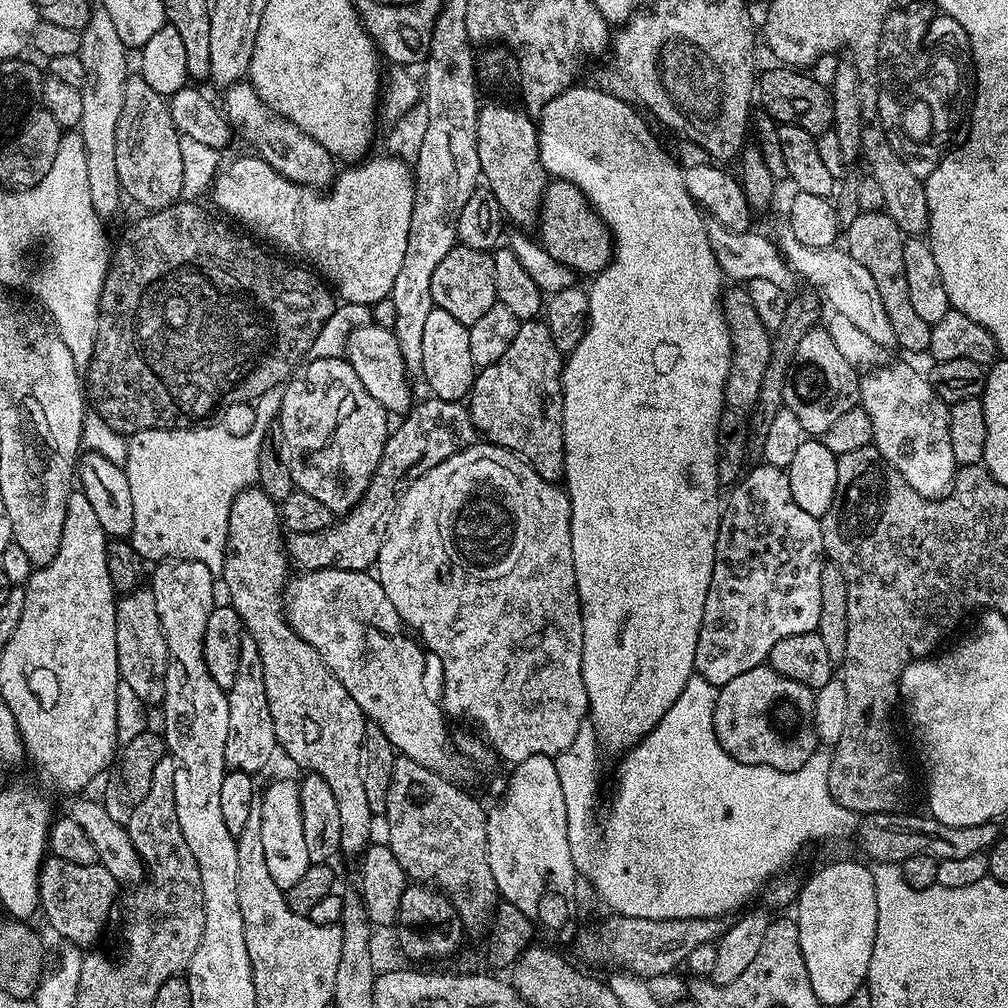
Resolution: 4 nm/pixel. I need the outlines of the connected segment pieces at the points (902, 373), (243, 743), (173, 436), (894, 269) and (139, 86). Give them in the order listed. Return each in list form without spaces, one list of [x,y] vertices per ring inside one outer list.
[[[888,364],[877,366],[865,371],[860,376],[859,407],[870,414],[870,422],[874,426],[872,444],[880,451],[880,457],[902,474],[906,482],[918,494],[922,494],[927,500],[937,499],[951,489],[953,480],[956,479],[958,465],[954,458],[954,450],[950,447],[950,418],[948,417],[948,405],[932,388],[927,375],[908,364]]]
[[[247,634],[242,638],[242,650],[238,654],[238,675],[234,677],[234,686],[230,686],[227,690],[228,705],[230,706],[230,730],[226,734],[226,765],[229,769],[237,772],[247,772],[249,774],[257,774],[272,760],[272,755],[277,755],[278,745],[276,742],[276,735],[274,734],[274,722],[270,718],[270,706],[266,702],[266,678],[262,676],[262,658],[258,656],[258,646],[254,644],[254,638]]]
[[[197,426],[194,428],[155,428],[154,430],[142,430],[133,432],[127,437],[127,456],[125,457],[122,467],[126,478],[130,482],[130,498],[134,502],[134,526],[130,543],[137,555],[144,562],[164,562],[174,560],[193,560],[202,562],[206,570],[214,574],[223,573],[224,556],[228,553],[228,519],[230,518],[230,506],[234,498],[245,488],[251,488],[257,483],[256,475],[258,474],[258,454],[260,453],[261,437],[256,434],[246,436],[236,436],[233,432],[228,431],[223,426],[217,428],[204,428],[208,426]]]
[[[862,212],[843,233],[842,240],[846,250],[874,278],[878,294],[882,297],[882,306],[886,306],[886,318],[890,318],[890,327],[894,330],[895,347],[905,348],[908,352],[928,352],[932,325],[917,315],[909,297],[909,284],[906,282],[903,246],[906,236],[887,212]]]
[[[129,75],[126,86],[122,90],[122,115],[118,118],[118,134],[114,134],[114,162],[118,166],[118,182],[123,195],[128,196],[144,210],[169,208],[182,196],[182,150],[181,134],[171,118],[169,101],[152,89],[140,75]]]

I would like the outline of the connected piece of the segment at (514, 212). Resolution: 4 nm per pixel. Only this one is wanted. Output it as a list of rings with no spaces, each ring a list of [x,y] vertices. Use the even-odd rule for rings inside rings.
[[[484,104],[477,118],[478,162],[483,183],[494,194],[501,213],[511,223],[513,220],[517,229],[535,229],[540,203],[550,183],[548,171],[540,161],[537,121],[523,107],[515,108],[512,104]]]

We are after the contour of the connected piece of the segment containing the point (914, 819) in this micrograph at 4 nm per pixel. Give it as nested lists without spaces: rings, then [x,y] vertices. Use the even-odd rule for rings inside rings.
[[[868,814],[859,821],[854,833],[860,839],[860,848],[869,856],[867,859],[880,860],[881,865],[899,864],[901,860],[914,854],[926,854],[942,861],[946,858],[967,858],[970,854],[987,853],[996,843],[998,831],[996,824],[989,822],[978,826],[946,826],[932,819],[931,815],[896,816],[897,814]]]

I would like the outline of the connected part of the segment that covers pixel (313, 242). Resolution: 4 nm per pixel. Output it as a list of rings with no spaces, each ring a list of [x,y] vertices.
[[[255,154],[247,155],[248,156],[238,157],[236,164],[230,165],[229,168],[227,165],[227,167],[217,175],[214,181],[216,204],[225,212],[223,215],[225,217],[233,216],[233,218],[228,218],[235,221],[237,225],[245,224],[245,226],[249,228],[247,231],[251,233],[253,237],[261,238],[260,236],[265,236],[265,238],[269,240],[269,242],[267,241],[269,245],[277,244],[278,247],[285,248],[286,251],[293,252],[296,256],[304,255],[305,258],[309,260],[307,263],[311,265],[313,269],[319,270],[323,279],[335,289],[341,301],[367,304],[369,306],[376,305],[375,303],[377,300],[387,301],[392,294],[394,278],[398,274],[398,270],[402,270],[402,258],[406,258],[406,238],[410,238],[410,218],[412,217],[412,211],[414,210],[414,194],[416,193],[413,169],[396,156],[382,154],[382,156],[374,157],[375,155],[373,155],[371,158],[357,163],[355,166],[345,167],[348,169],[346,169],[345,172],[343,169],[343,171],[337,175],[336,179],[332,181],[327,191],[324,191],[314,188],[305,188],[302,184],[290,182],[283,174],[281,174],[281,172],[274,170],[265,162],[265,160],[260,159],[259,156]]]

